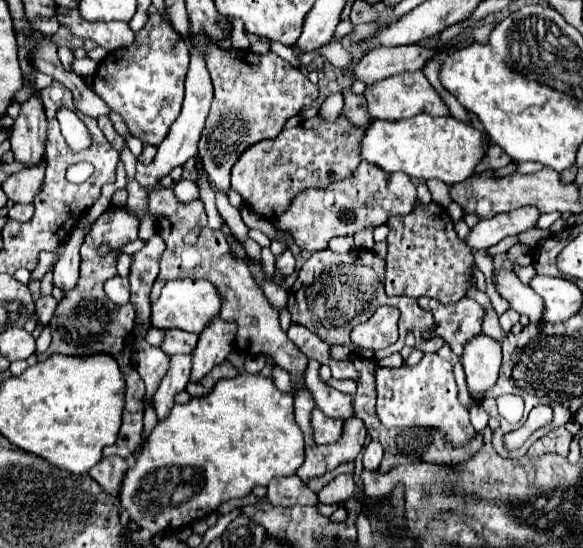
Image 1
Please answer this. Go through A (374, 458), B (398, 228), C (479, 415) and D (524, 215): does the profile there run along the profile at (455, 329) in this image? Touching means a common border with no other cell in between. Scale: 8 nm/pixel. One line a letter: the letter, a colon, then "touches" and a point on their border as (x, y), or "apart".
A: apart
B: touches (441, 302)
C: apart
D: apart

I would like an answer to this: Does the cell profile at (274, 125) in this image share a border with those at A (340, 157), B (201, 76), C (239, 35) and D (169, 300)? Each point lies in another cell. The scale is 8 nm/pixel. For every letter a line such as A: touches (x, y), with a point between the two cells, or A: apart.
A: touches (246, 149)
B: touches (210, 103)
C: touches (239, 48)
D: apart

